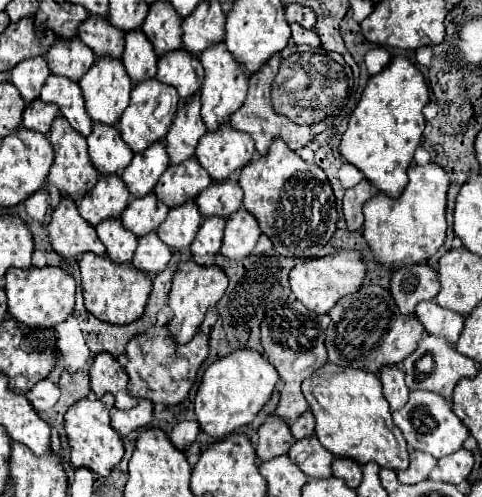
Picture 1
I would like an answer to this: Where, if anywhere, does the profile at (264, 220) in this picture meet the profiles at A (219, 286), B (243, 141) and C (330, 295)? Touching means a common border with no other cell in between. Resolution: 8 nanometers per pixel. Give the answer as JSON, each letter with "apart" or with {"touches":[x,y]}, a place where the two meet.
{"A":"apart","B":{"touches":[245,165]},"C":{"touches":[310,258]}}

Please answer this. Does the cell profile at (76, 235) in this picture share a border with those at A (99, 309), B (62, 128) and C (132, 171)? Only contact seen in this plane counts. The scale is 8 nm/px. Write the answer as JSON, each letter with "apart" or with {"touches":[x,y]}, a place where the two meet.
{"A":{"touches":[92,252]},"B":{"touches":[69,198]},"C":"apart"}

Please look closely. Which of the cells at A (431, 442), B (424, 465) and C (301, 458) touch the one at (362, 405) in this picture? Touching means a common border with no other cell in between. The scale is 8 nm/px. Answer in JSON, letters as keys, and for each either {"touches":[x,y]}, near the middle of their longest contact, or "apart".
{"A":{"touches":[400,431]},"B":{"touches":[408,464]},"C":{"touches":[324,446]}}

